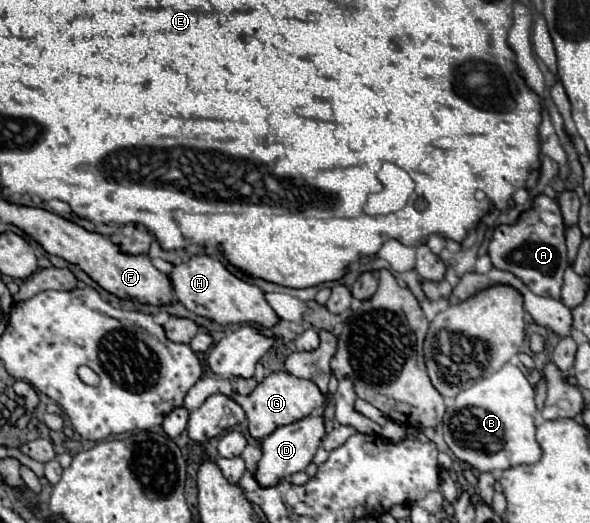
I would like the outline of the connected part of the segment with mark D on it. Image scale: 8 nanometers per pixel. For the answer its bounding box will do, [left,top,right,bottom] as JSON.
[253,416,325,488]

